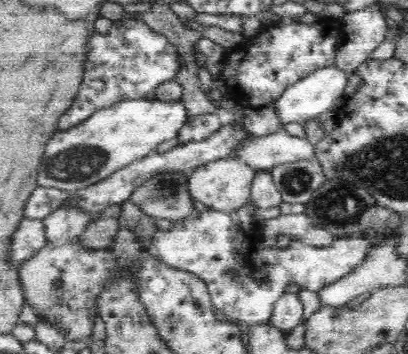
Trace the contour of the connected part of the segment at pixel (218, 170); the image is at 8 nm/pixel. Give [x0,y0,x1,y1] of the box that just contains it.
[186,156,256,212]

